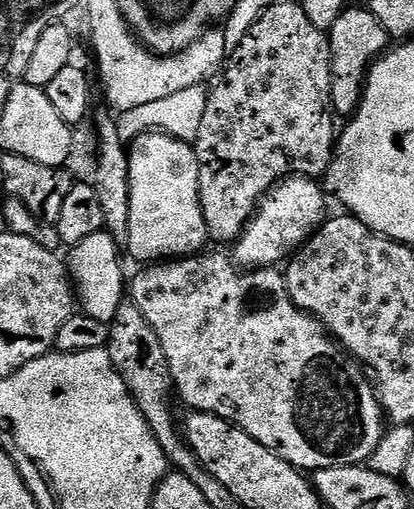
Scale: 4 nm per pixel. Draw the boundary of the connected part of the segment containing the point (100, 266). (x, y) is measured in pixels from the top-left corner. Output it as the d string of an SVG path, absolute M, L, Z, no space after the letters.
M104 230L91 233L91 237L79 241L68 254L69 278L80 310L87 317L95 317L95 321L106 325L112 323L115 313L127 299L127 275L125 279L125 271L121 268L122 248Z

